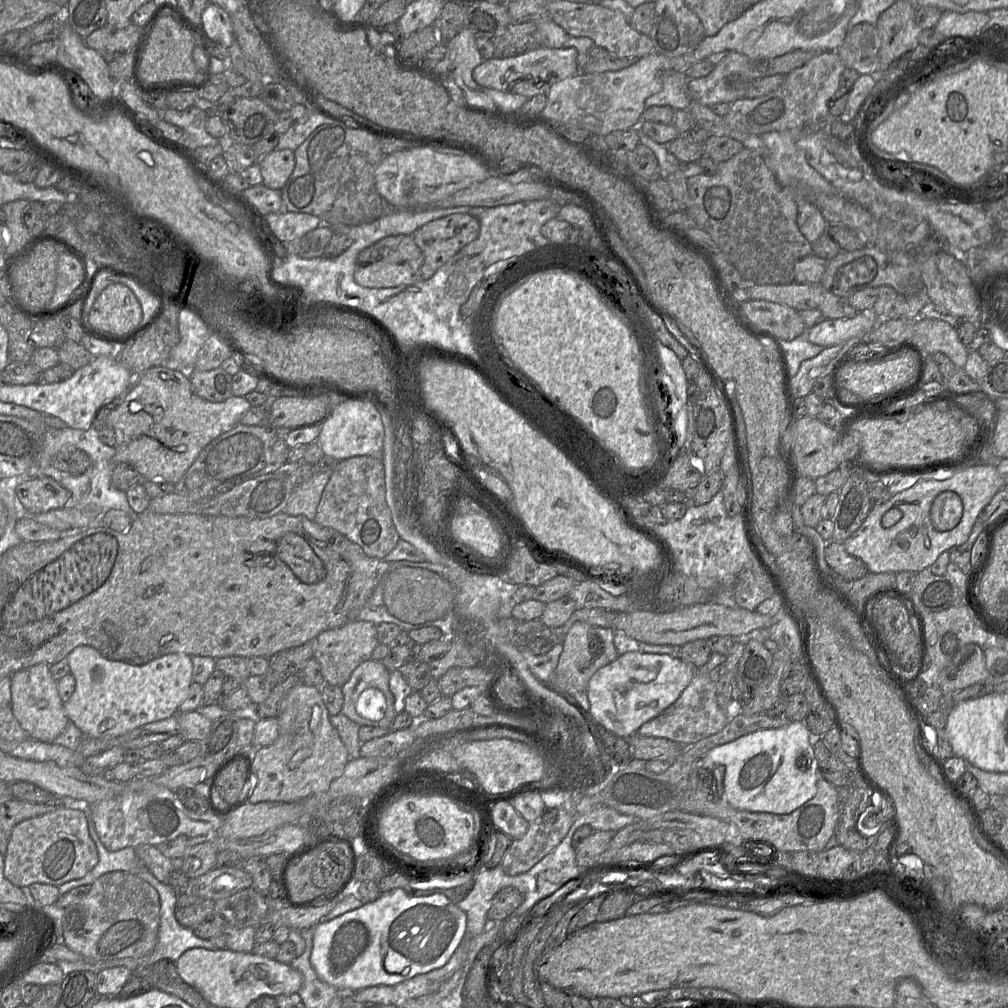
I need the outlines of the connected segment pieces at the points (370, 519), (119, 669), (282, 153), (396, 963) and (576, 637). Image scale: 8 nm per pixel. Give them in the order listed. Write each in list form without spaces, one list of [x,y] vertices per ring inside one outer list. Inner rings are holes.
[[[372,456],[342,460],[326,484],[315,516],[316,523],[332,528],[362,547],[370,557],[384,559],[400,540],[386,501],[384,466]]]
[[[78,646],[67,657],[70,673],[75,678],[75,690],[64,702],[68,720],[83,733],[83,736],[109,738],[120,736],[134,729],[167,719],[179,713],[179,706],[187,697],[192,683],[191,656],[181,653],[163,655],[140,666],[122,661],[109,660],[90,646]]]
[[[275,149],[259,160],[262,184],[273,190],[281,190],[295,168],[294,151]]]
[[[402,888],[382,893],[373,902],[313,927],[311,965],[321,980],[340,992],[355,992],[370,986],[395,986],[416,975],[444,966],[465,937],[467,916],[442,894],[413,896]]]
[[[575,622],[565,637],[558,665],[546,685],[562,695],[574,695],[586,691],[592,675],[619,656],[614,645],[614,636],[614,628]]]

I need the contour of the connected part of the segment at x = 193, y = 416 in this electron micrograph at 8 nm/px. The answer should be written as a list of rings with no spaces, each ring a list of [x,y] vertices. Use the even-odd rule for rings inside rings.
[[[173,364],[152,367],[141,374],[133,374],[133,385],[121,405],[108,416],[108,426],[115,430],[117,443],[114,464],[129,463],[139,472],[142,480],[162,480],[177,484],[200,452],[214,439],[233,429],[252,405],[244,396],[231,396],[222,402],[211,402],[193,390],[188,371]]]

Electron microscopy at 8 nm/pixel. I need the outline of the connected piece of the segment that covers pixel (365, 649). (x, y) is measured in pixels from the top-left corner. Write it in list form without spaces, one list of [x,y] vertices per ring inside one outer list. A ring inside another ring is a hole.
[[[357,619],[339,628],[320,633],[315,639],[313,657],[321,665],[325,684],[342,687],[361,663],[371,659],[372,652],[378,644],[377,625],[369,621]]]

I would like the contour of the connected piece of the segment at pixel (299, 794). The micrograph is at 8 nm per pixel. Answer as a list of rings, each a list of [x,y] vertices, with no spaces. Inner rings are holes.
[[[298,683],[284,698],[277,716],[279,733],[276,741],[269,746],[255,748],[251,754],[252,767],[258,781],[250,797],[250,803],[300,801],[327,791],[330,784],[342,775],[349,762],[347,748],[330,722],[330,714],[323,702],[320,688],[307,683]]]

